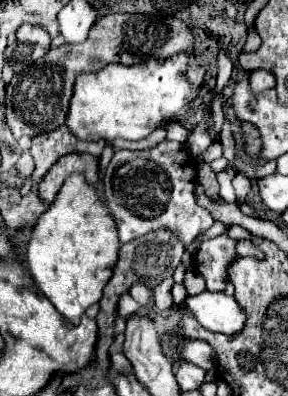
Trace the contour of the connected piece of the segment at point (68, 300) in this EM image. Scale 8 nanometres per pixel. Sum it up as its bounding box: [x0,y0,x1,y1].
[27,175,121,325]

